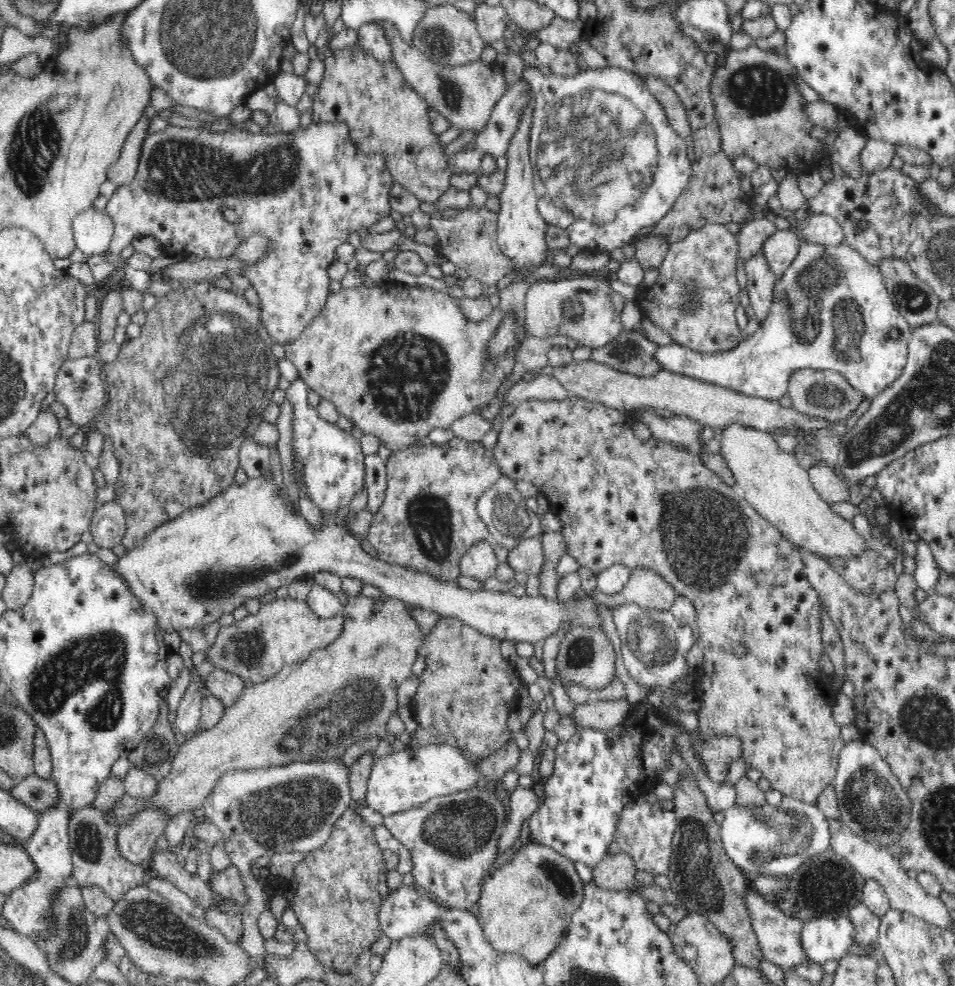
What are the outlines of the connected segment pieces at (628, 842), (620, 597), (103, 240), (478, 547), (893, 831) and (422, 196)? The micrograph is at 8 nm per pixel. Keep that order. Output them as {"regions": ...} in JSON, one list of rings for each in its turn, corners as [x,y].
{"regions":[[[[638,799],[626,806],[615,830],[614,841],[608,845],[607,854],[623,850],[632,857],[637,870],[646,871],[654,877],[670,872],[672,856],[672,838],[676,831],[678,819],[674,811],[662,809],[658,804],[652,804],[644,799]]],[[[647,567],[634,568],[628,583],[612,597],[601,597],[610,609],[624,603],[633,603],[649,610],[668,611],[677,600],[676,590],[659,574]]],[[[92,209],[78,215],[73,222],[73,237],[78,250],[87,258],[109,250],[114,231],[113,222],[105,210]]],[[[478,541],[460,559],[459,570],[462,575],[485,581],[495,574],[498,565],[493,546],[486,541]]],[[[850,741],[850,742],[845,743],[845,745],[841,748],[841,751],[840,751],[840,754],[839,754],[839,762],[837,764],[836,776],[835,776],[835,780],[834,780],[834,783],[833,783],[833,787],[835,788],[835,793],[837,794],[838,810],[840,811],[840,818],[841,818],[841,821],[844,824],[846,824],[848,827],[850,827],[856,834],[858,834],[858,836],[866,837],[866,839],[868,839],[868,841],[876,842],[876,845],[884,846],[888,850],[889,850],[889,848],[887,848],[887,846],[893,847],[894,845],[898,844],[900,837],[905,834],[905,830],[908,830],[909,822],[911,821],[911,799],[908,798],[907,791],[903,790],[903,786],[899,783],[899,779],[897,779],[896,775],[894,775],[891,772],[891,767],[889,766],[889,764],[886,761],[883,760],[882,755],[870,743],[854,742],[854,741]]],[[[348,48],[336,52],[336,58],[334,58],[334,68],[336,70],[326,70],[326,74],[323,74],[323,78],[319,83],[318,94],[314,94],[316,100],[314,100],[314,106],[312,106],[312,118],[314,118],[314,124],[324,124],[330,122],[332,124],[346,124],[348,125],[349,136],[352,137],[352,144],[356,145],[356,148],[360,149],[362,153],[382,153],[384,155],[384,162],[386,167],[388,167],[388,172],[392,175],[392,178],[396,183],[400,183],[406,187],[418,200],[422,202],[427,202],[434,204],[448,188],[450,188],[450,176],[451,171],[449,170],[447,156],[444,153],[444,146],[438,146],[438,135],[432,132],[430,128],[430,118],[428,118],[428,102],[424,100],[416,91],[411,87],[411,85],[406,82],[404,75],[399,70],[399,67],[393,62],[379,62],[372,55],[368,54],[358,54],[358,56],[352,56],[348,52]]]]}

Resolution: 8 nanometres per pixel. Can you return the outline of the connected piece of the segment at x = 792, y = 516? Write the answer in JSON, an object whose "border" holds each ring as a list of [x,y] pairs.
{"border":[[[728,425],[716,431],[720,433],[723,460],[732,471],[741,497],[795,546],[820,556],[826,562],[831,562],[834,557],[856,557],[864,549],[870,549],[856,532],[854,524],[836,515],[832,505],[818,495],[808,472],[794,455],[778,447],[772,433],[744,425]]]}

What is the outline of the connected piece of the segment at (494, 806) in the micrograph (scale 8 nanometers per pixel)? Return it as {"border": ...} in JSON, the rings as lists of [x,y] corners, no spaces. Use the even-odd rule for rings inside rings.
{"border":[[[480,788],[452,793],[446,797],[431,798],[418,809],[405,810],[383,818],[383,825],[411,854],[413,867],[410,873],[414,877],[415,884],[428,890],[446,909],[458,908],[466,911],[479,902],[485,880],[491,875],[490,868],[498,852],[502,824],[506,824],[504,805],[500,804],[492,789]]]}

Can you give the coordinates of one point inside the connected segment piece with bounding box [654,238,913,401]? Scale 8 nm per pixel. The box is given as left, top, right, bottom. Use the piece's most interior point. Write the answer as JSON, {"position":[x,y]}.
{"position":[809,325]}

